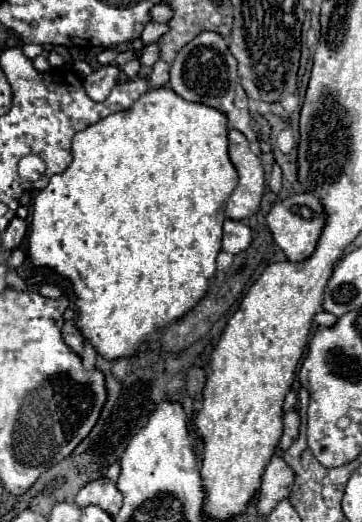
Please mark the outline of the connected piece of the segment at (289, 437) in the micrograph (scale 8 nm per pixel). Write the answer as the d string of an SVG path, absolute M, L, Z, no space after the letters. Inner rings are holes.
M289 410L283 416L283 436L279 446L283 450L287 450L295 440L297 440L297 430L299 430L299 412L297 410Z

